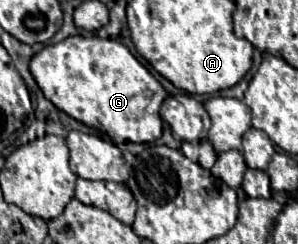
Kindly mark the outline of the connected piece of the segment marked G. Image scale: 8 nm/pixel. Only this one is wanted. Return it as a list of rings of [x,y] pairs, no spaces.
[[[69,36],[37,52],[31,58],[31,74],[45,98],[59,110],[107,134],[111,140],[149,144],[161,138],[163,120],[159,118],[159,108],[167,92],[129,48],[115,40]]]

